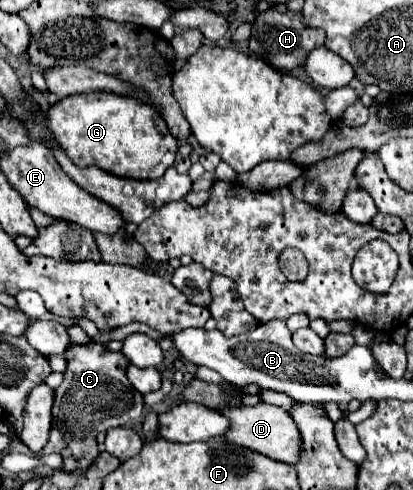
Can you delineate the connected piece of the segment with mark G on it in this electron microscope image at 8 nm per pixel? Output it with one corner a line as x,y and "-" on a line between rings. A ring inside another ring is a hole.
112,91
60,99
48,109
48,121
54,137
78,167
94,165
118,177
158,179
174,163
178,151
178,141
152,105
128,95
112,95

